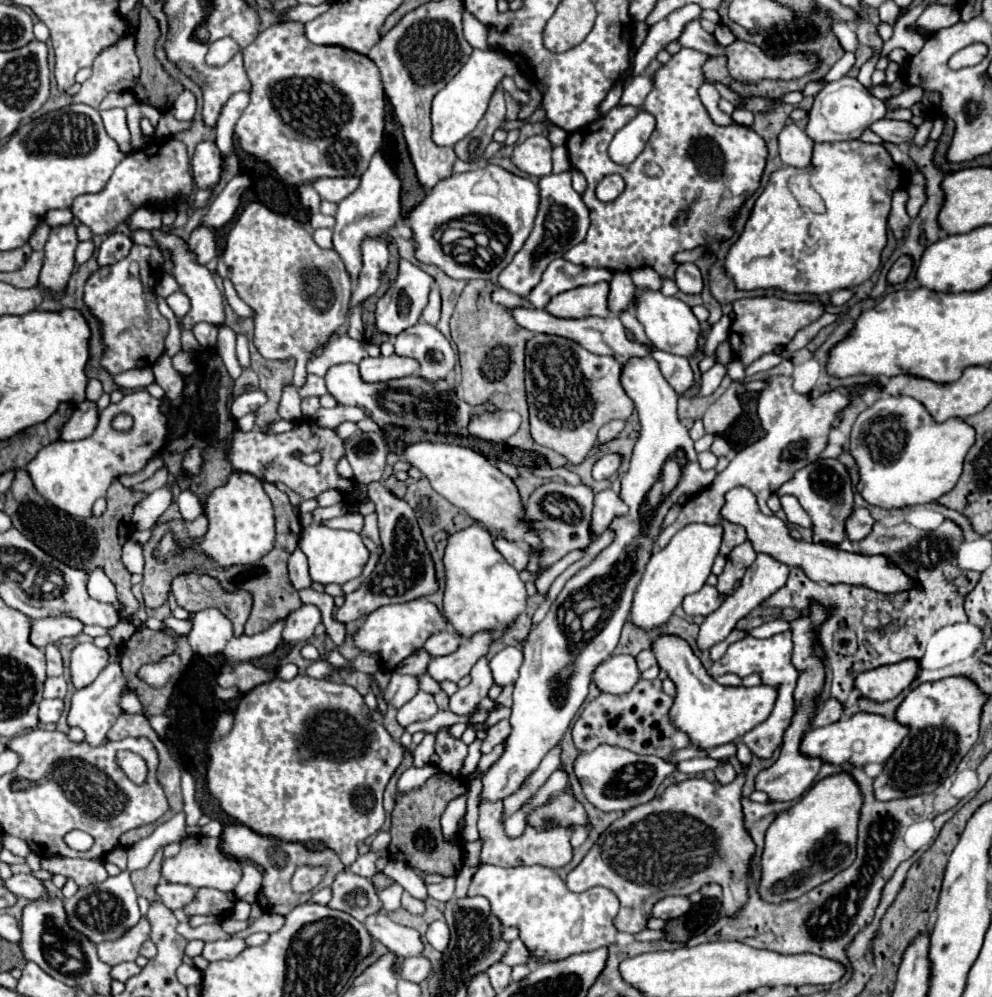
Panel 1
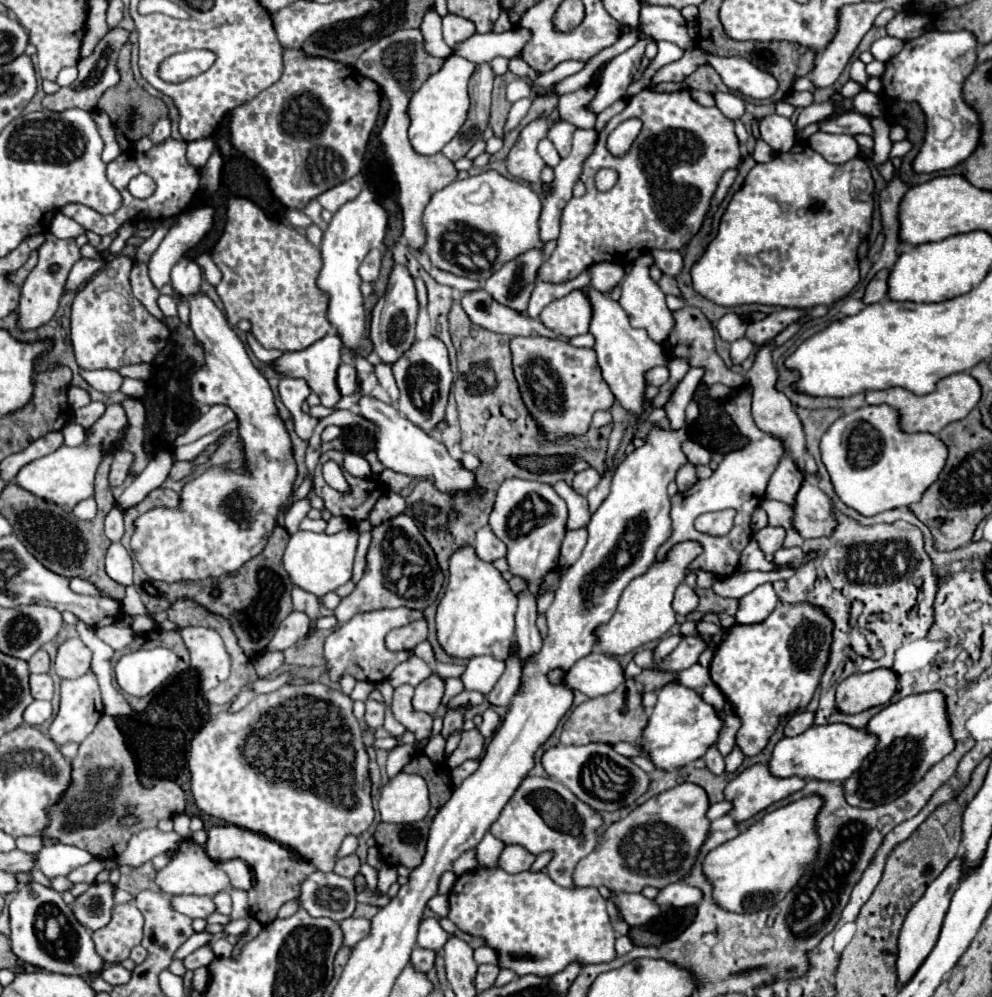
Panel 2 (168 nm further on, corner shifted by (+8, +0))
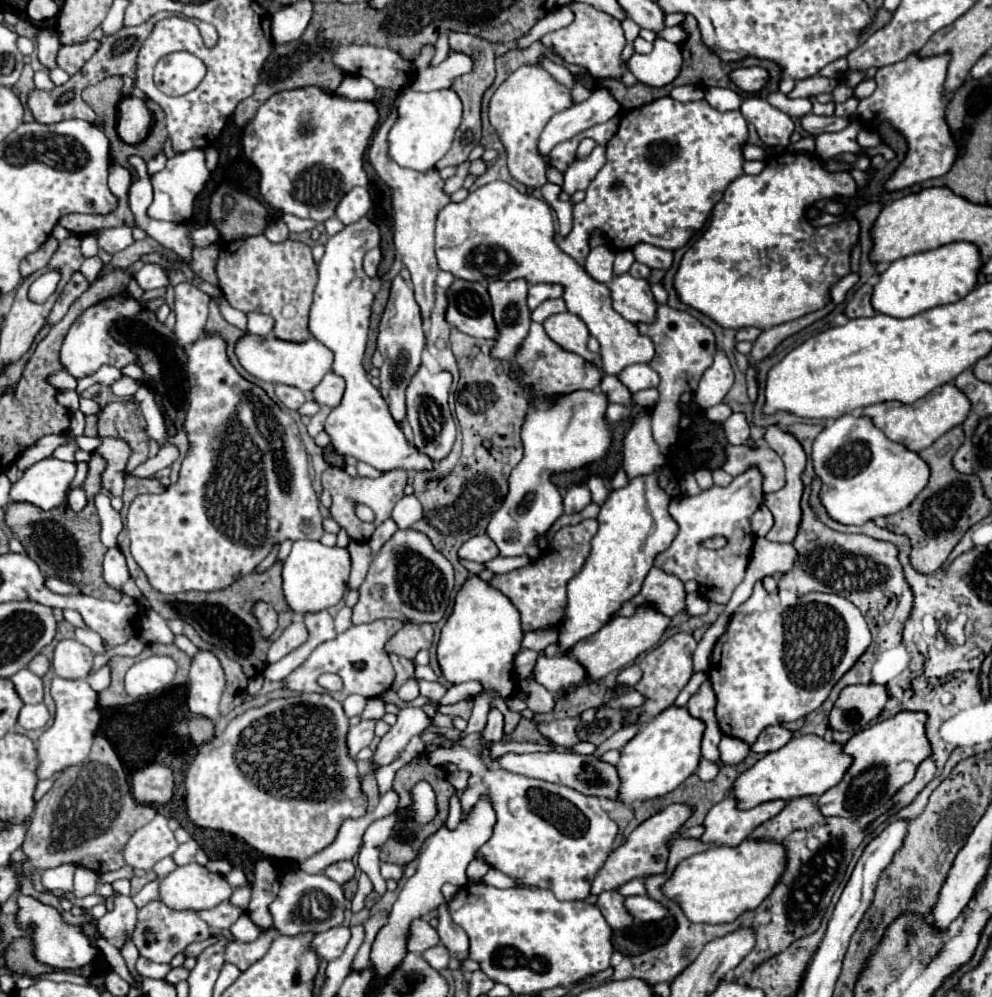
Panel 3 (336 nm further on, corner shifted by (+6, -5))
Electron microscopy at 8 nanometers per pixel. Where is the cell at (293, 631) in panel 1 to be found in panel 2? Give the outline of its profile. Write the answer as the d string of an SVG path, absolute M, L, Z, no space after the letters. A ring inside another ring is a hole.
M294 610L294 612L280 624L278 632L274 634L274 638L270 640L270 644L268 644L266 650L270 650L270 652L274 652L274 650L284 652L286 648L290 648L290 646L294 646L298 640L302 640L302 638L306 636L308 628L310 628L310 618L308 618L304 612L296 612L296 610Z

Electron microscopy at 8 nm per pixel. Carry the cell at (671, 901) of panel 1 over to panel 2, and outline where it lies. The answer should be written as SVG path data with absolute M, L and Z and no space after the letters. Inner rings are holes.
M610 892L610 902L618 908L622 920L628 926L646 924L662 912L656 902L644 898L642 894L626 894L626 892L616 894L616 892Z

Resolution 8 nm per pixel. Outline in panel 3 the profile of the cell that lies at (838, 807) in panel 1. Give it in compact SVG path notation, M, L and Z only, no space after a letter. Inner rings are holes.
M746 839L736 847L710 847L704 853L684 859L666 881L664 893L676 899L694 923L732 923L742 913L758 909L770 895L770 889L782 879L782 869L786 869L784 845L774 845L774 841L766 839Z

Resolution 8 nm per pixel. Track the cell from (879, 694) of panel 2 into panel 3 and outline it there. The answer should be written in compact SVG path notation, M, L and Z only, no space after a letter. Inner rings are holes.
M848 685L840 691L830 711L830 727L834 731L858 733L882 713L886 701L886 685Z

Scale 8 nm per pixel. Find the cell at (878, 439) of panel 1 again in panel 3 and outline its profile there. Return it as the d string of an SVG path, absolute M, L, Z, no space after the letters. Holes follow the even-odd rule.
M842 415L834 423L826 425L814 441L812 461L816 475L822 479L822 503L830 517L844 525L864 525L866 521L872 521L876 517L888 517L906 509L906 505L910 505L910 501L918 497L918 493L926 487L926 481L930 479L930 467L926 465L926 461L922 461L922 457L918 457L918 453L910 453L910 449L906 449L904 445L890 441L874 425L874 421L870 421L870 417L862 415Z

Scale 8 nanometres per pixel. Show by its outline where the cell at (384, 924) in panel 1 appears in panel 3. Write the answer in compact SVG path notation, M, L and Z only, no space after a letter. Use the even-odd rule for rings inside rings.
M334 927L328 929L326 933L318 933L314 937L314 949L318 951L318 955L326 961L332 961L336 957L342 955L342 951L346 949L348 941L350 941L350 927Z

